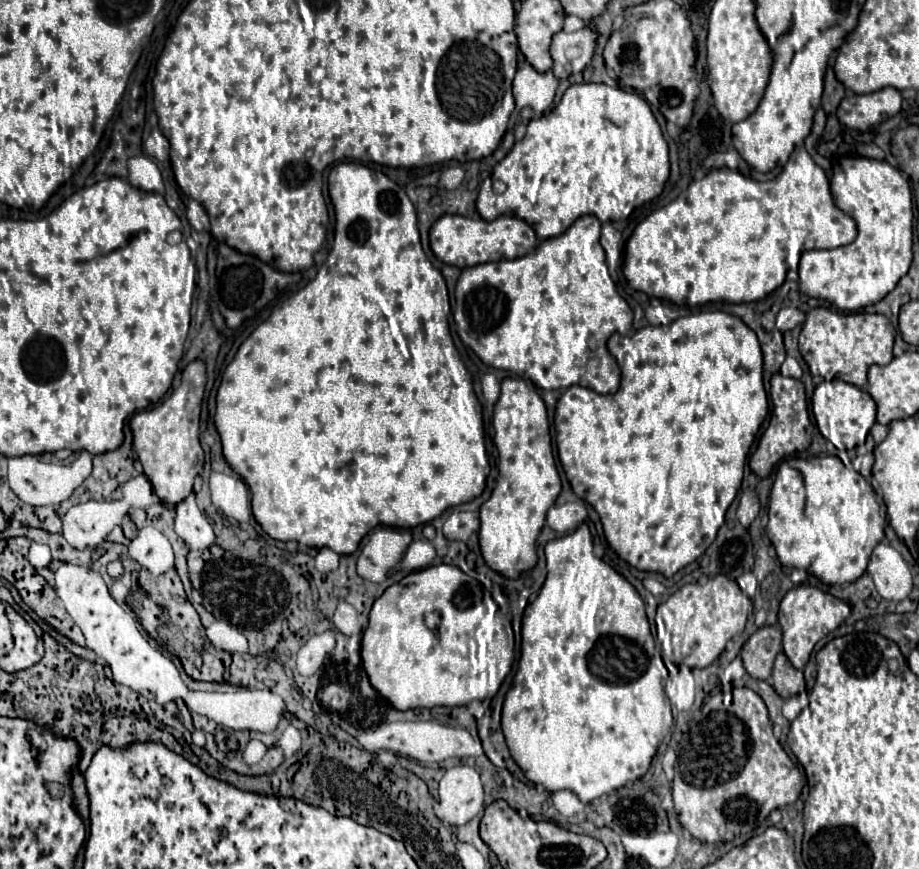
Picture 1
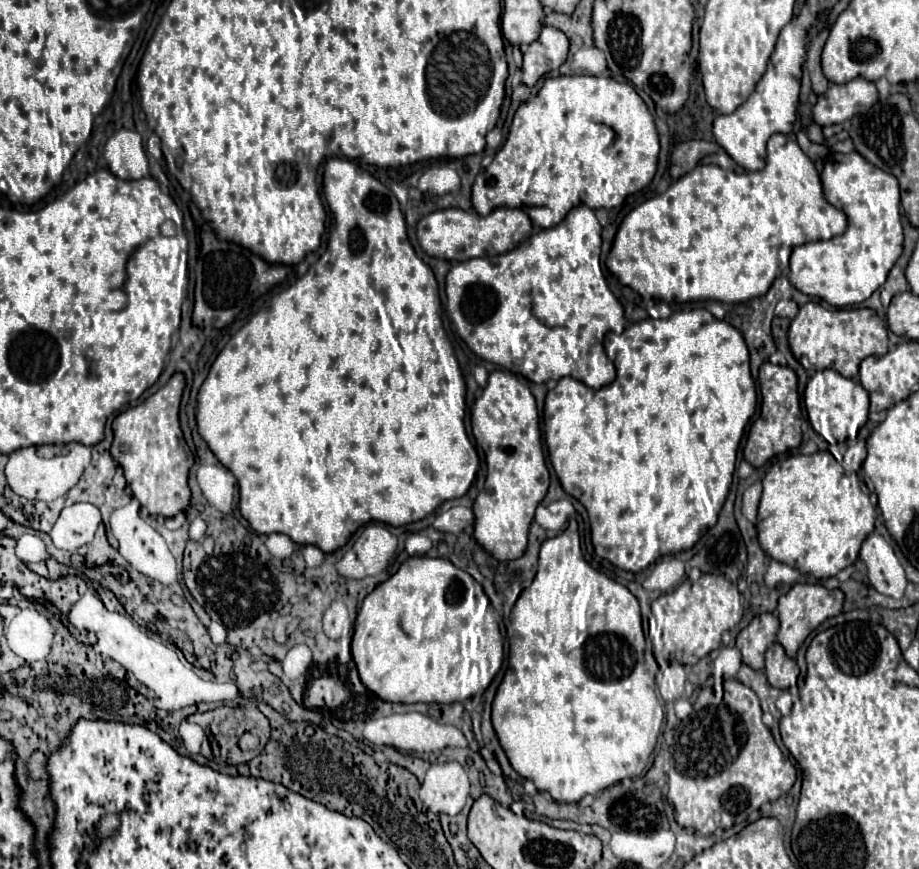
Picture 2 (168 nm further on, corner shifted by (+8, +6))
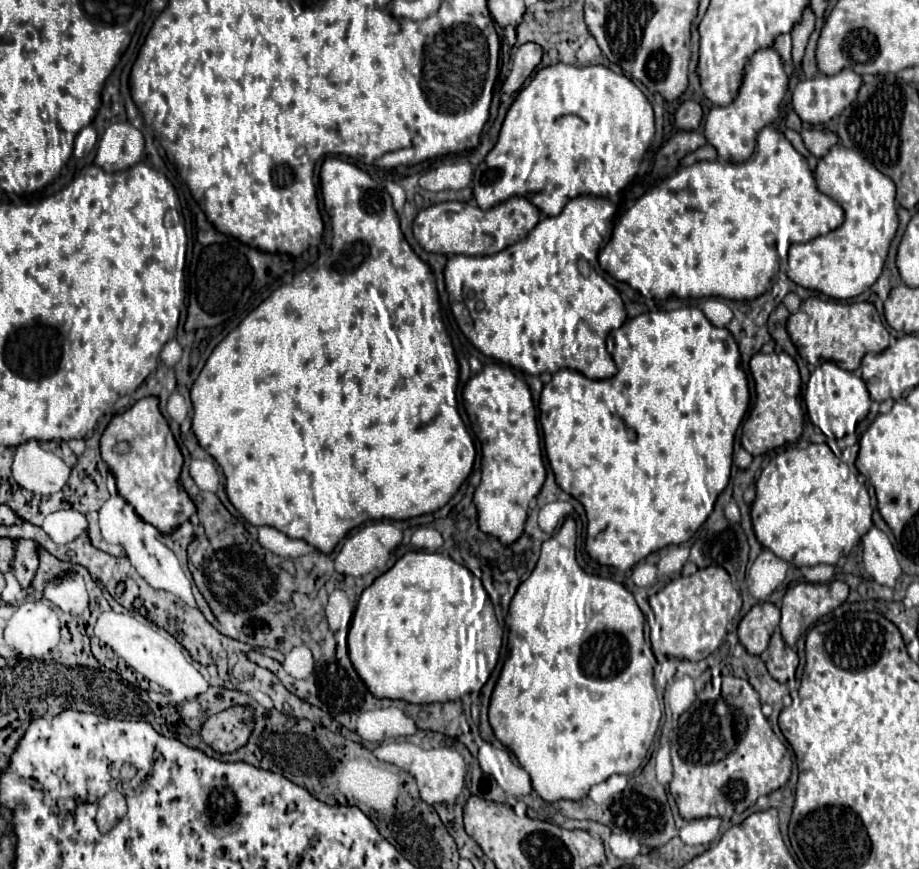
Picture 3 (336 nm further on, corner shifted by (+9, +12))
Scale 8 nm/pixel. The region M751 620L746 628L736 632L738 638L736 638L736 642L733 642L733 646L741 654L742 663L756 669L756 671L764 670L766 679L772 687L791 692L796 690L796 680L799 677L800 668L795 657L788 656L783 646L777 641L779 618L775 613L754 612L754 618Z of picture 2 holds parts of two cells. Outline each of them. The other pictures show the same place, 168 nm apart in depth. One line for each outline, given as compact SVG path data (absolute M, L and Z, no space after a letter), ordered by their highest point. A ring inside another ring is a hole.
M754 612L751 620L746 628L736 632L738 638L733 646L739 650L742 663L756 671L763 671L766 649L777 642L779 618L775 613Z
M778 641L766 649L764 671L772 687L791 692L796 690L800 668L795 657L788 656Z

